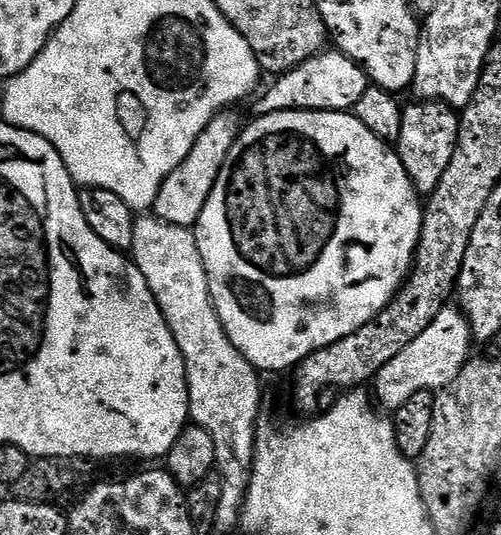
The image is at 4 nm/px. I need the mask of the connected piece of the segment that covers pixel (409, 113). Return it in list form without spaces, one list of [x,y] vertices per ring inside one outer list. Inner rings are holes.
[[[415,103],[403,109],[404,117],[400,127],[398,155],[417,193],[427,198],[434,190],[438,190],[438,182],[442,182],[442,174],[446,174],[446,166],[450,166],[450,158],[454,158],[454,150],[460,133],[460,117],[446,104]]]

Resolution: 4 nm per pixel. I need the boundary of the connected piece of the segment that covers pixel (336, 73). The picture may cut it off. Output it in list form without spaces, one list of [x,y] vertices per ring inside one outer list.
[[[325,50],[313,60],[299,64],[289,72],[277,75],[264,96],[257,95],[256,116],[269,116],[275,112],[307,110],[310,112],[347,112],[355,109],[358,98],[366,94],[370,81],[363,68],[339,50]]]

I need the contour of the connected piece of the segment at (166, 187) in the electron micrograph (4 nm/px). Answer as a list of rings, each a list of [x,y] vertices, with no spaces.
[[[228,115],[212,117],[206,130],[202,130],[202,134],[194,142],[190,154],[186,154],[184,161],[162,182],[154,205],[157,220],[164,220],[167,224],[183,228],[192,228],[199,221],[204,209],[212,200],[214,182],[218,178],[220,167],[226,162],[226,154],[234,146],[237,136],[242,131],[242,124]]]

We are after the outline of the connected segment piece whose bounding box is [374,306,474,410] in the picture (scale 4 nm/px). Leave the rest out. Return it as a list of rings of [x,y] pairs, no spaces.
[[[456,306],[443,308],[438,318],[434,318],[434,322],[430,322],[430,326],[426,326],[426,330],[422,330],[422,334],[418,334],[418,338],[414,338],[414,342],[410,342],[410,346],[406,346],[402,354],[398,354],[398,358],[386,362],[386,366],[382,366],[382,370],[376,373],[375,403],[379,407],[381,404],[384,408],[397,410],[410,402],[410,398],[419,391],[435,393],[446,387],[468,363],[468,351],[472,344],[474,345],[472,327],[468,325],[468,318],[463,311]]]

